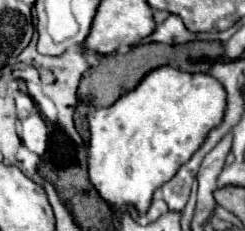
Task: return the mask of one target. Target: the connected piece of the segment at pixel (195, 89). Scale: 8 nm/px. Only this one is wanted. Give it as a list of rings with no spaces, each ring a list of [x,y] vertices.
[[[171,66],[149,72],[135,90],[109,108],[89,108],[89,178],[103,200],[113,206],[133,204],[145,212],[153,192],[205,142],[205,132],[221,124],[225,88],[209,74],[189,74]]]

